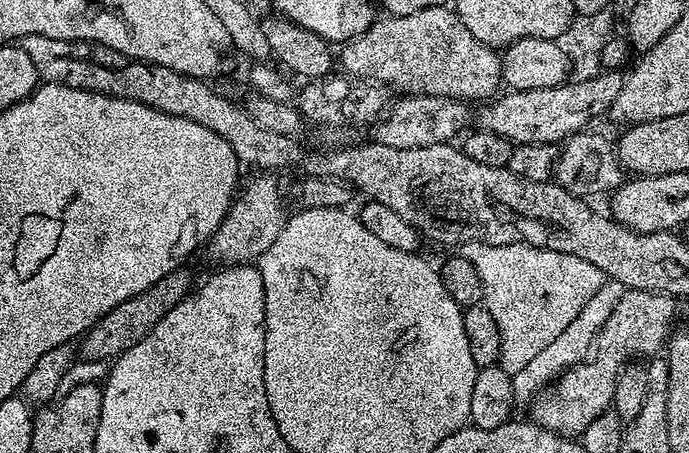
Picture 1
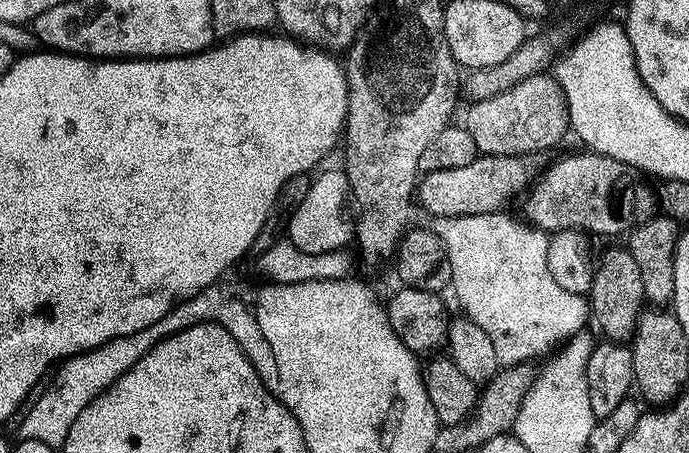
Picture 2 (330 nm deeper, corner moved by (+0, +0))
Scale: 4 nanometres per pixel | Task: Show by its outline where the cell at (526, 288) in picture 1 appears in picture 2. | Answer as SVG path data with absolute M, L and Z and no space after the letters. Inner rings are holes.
M495 211L469 216L445 216L433 219L430 228L444 244L457 290L464 292L463 315L490 334L494 354L501 365L509 366L532 362L535 356L543 357L561 342L567 341L568 337L585 331L590 320L590 304L581 293L562 290L562 286L554 282L554 274L550 274L548 265L549 237L545 233L523 219L511 220L508 216L500 215L504 214Z

